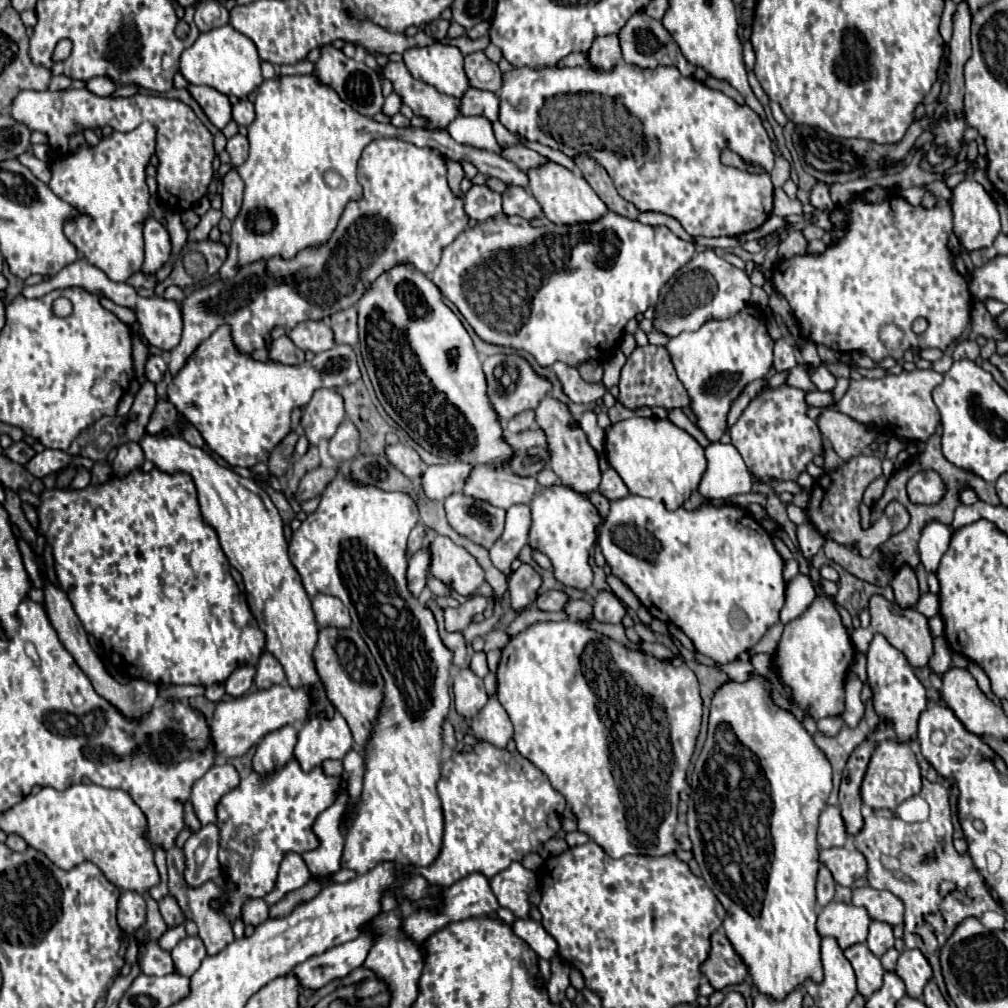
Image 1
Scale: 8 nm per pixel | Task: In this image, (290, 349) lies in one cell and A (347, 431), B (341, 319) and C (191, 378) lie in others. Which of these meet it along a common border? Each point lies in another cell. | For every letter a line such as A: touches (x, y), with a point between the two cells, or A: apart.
A: apart
B: apart
C: touches (285, 364)

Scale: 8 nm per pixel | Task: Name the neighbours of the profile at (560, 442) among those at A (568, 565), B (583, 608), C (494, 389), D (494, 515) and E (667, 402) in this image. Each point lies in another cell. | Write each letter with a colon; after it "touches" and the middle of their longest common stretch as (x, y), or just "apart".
A: touches (573, 490)
B: apart
C: touches (542, 398)
D: apart
E: apart

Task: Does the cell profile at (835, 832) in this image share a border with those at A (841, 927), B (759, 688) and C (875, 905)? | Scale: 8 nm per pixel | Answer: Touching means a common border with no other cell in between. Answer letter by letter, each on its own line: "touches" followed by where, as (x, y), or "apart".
A: apart
B: touches (817, 828)
C: apart

